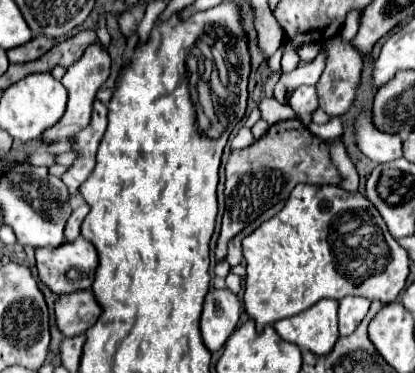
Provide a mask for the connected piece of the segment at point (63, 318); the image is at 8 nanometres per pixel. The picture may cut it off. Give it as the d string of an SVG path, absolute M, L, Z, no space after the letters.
M90 289L62 295L56 301L56 323L66 337L76 337L90 329L100 313L102 307Z

